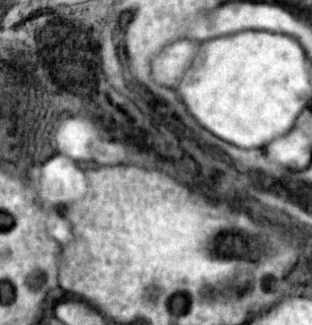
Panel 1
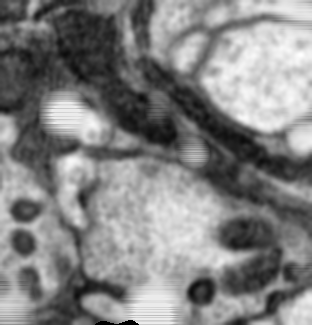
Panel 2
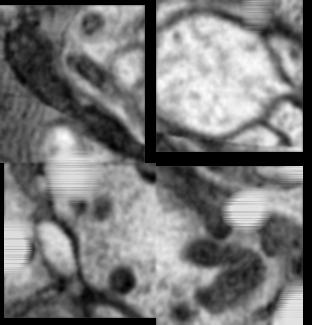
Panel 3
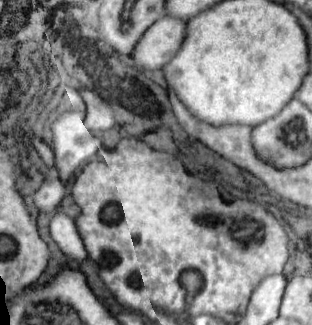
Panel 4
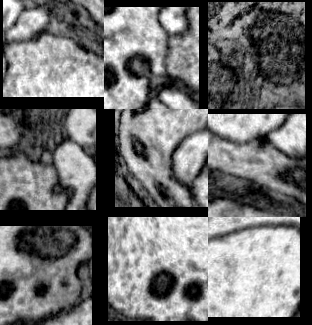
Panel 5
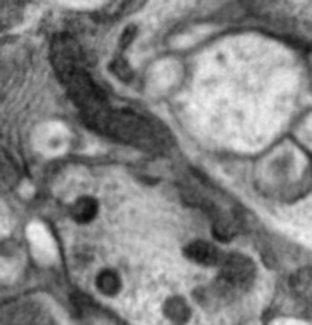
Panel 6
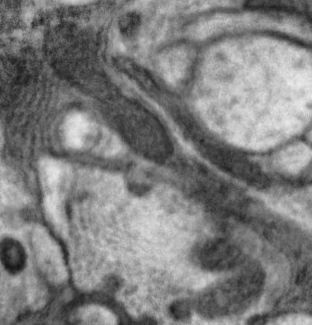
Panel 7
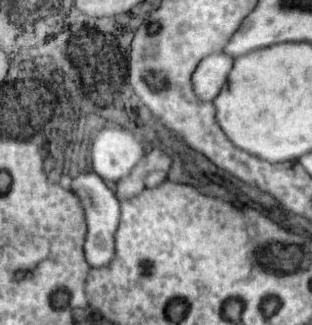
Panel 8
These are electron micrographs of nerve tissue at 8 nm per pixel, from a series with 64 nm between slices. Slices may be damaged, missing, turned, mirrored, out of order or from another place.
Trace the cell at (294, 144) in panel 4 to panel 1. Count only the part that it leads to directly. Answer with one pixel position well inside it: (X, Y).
(294, 151)

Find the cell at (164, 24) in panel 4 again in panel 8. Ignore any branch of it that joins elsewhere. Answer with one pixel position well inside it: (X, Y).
(210, 77)

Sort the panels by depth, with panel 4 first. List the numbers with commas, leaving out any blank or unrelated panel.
4, 6, 3, 7, 2, 1, 5, 8

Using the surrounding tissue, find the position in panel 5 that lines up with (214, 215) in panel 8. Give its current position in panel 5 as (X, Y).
(96, 71)

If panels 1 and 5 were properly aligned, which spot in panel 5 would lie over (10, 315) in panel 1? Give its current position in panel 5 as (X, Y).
(113, 99)

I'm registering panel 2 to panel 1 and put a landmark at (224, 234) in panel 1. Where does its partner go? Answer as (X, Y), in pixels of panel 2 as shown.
(247, 222)

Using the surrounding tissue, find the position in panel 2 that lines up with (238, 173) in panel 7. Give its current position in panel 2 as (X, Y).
(244, 155)

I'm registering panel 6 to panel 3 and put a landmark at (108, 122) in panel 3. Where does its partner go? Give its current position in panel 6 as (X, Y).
(149, 123)

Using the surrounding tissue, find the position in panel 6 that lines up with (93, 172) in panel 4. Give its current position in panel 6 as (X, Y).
(63, 171)

